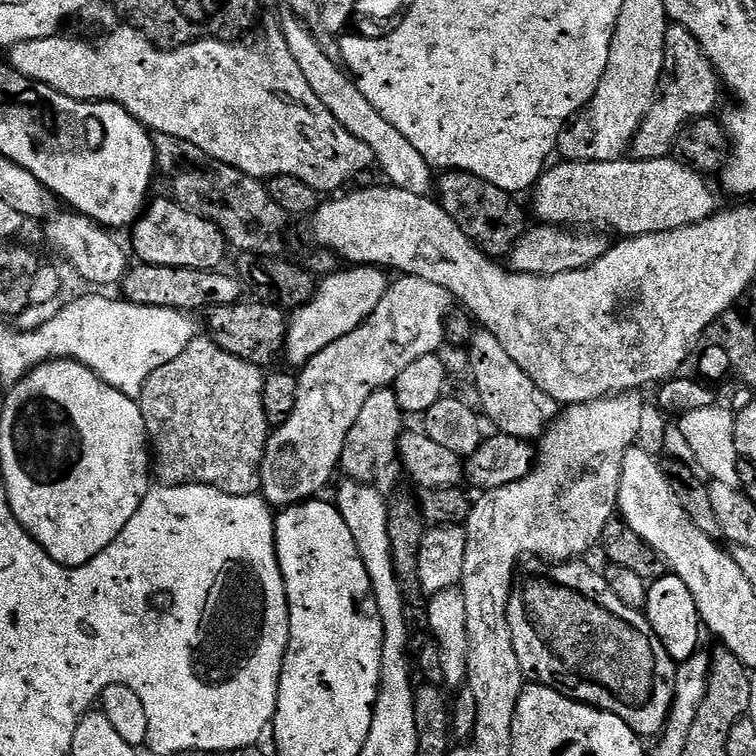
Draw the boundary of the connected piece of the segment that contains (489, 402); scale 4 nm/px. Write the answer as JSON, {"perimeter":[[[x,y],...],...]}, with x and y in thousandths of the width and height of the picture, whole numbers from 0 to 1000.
{"perimeter":[[[631,437],[618,458],[616,470],[624,503],[630,507],[630,524],[635,528],[632,540],[643,552],[644,560],[651,560],[656,565],[652,567],[663,577],[679,577],[700,585],[713,583],[720,570],[741,549],[742,536],[728,526],[728,521],[706,511],[701,497],[680,479],[680,474],[675,474],[675,468],[669,468],[664,452],[659,452],[653,442]]]}

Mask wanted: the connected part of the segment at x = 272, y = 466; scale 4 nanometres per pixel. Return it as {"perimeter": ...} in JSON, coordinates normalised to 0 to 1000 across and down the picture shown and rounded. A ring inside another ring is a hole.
{"perimeter":[[[530,364],[528,368],[520,369],[513,377],[511,389],[505,394],[505,399],[500,399],[500,405],[495,410],[495,415],[489,415],[475,429],[467,439],[458,442],[458,447],[447,447],[447,452],[437,452],[437,458],[431,458],[431,463],[426,463],[426,468],[415,468],[415,474],[410,474],[406,481],[394,492],[394,532],[389,537],[389,548],[384,548],[384,553],[378,553],[376,561],[369,562],[356,575],[354,589],[352,590],[352,601],[347,606],[347,616],[344,618],[344,648],[343,655],[361,673],[369,675],[382,672],[390,667],[399,667],[403,661],[411,661],[422,657],[423,651],[439,635],[439,628],[446,628],[450,618],[450,607],[452,606],[452,590],[458,590],[458,574],[463,574],[463,563],[468,563],[474,558],[474,548],[479,548],[479,537],[484,537],[484,526],[489,526],[489,521],[495,521],[503,513],[512,513],[522,509],[526,495],[532,495],[532,489],[537,489],[537,484],[544,484],[548,479],[553,479],[553,474],[563,474],[574,471],[589,459],[587,452],[587,427],[594,413],[599,411],[601,398],[594,386],[585,378],[574,378],[574,373],[563,373],[563,368],[553,368],[552,365]]]}

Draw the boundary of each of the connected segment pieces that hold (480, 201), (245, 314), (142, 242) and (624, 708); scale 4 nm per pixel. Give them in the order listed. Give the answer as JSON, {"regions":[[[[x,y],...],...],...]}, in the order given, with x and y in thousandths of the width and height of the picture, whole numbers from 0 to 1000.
{"regions":[[[[589,226],[587,233],[581,234],[574,254],[579,261],[579,269],[601,288],[606,304],[627,320],[647,341],[671,340],[677,332],[677,324],[685,320],[685,315],[696,306],[693,296],[693,280],[688,276],[687,263],[680,262],[679,255],[653,246],[653,241],[643,241],[643,235],[632,235],[620,228]]],[[[316,399],[274,409],[276,434],[274,438],[278,440],[278,448],[288,458],[294,458],[299,468],[310,468],[310,474],[320,474],[320,479],[331,479],[345,489],[354,489],[364,483],[360,480],[365,475],[369,478],[374,472],[382,419],[377,409],[364,402],[337,401]]],[[[206,262],[185,282],[184,291],[173,298],[175,328],[180,332],[179,343],[198,352],[225,352],[226,354],[250,354],[251,357],[272,357],[274,360],[290,356],[291,349],[304,335],[300,315],[272,288],[262,283],[251,283],[241,272],[228,265]]],[[[708,739],[684,755],[672,792],[675,844],[694,901],[731,910],[767,931],[779,931],[783,937],[812,944],[848,976],[872,975],[884,954],[884,940],[892,923],[896,874],[881,865],[876,849],[870,849],[862,837],[856,815],[817,796],[798,755],[787,757],[780,747],[771,746],[771,739],[745,743]]]]}

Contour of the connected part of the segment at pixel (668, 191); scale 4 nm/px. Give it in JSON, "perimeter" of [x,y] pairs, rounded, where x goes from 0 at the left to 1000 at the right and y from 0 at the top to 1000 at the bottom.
{"perimeter":[[[821,209],[819,212],[808,212],[807,214],[765,214],[763,212],[746,212],[726,221],[709,239],[702,250],[704,259],[704,280],[710,286],[709,291],[716,296],[733,296],[738,302],[751,302],[755,299],[762,304],[792,304],[799,310],[811,310],[816,307],[816,313],[829,315],[832,312],[853,312],[861,307],[885,307],[886,304],[897,304],[905,302],[910,296],[927,296],[931,291],[938,291],[947,284],[950,271],[947,271],[947,259],[942,255],[942,249],[935,243],[933,234],[927,229],[921,228],[915,222],[907,222],[898,212],[893,209],[880,209],[876,212],[837,212],[835,209]]]}

